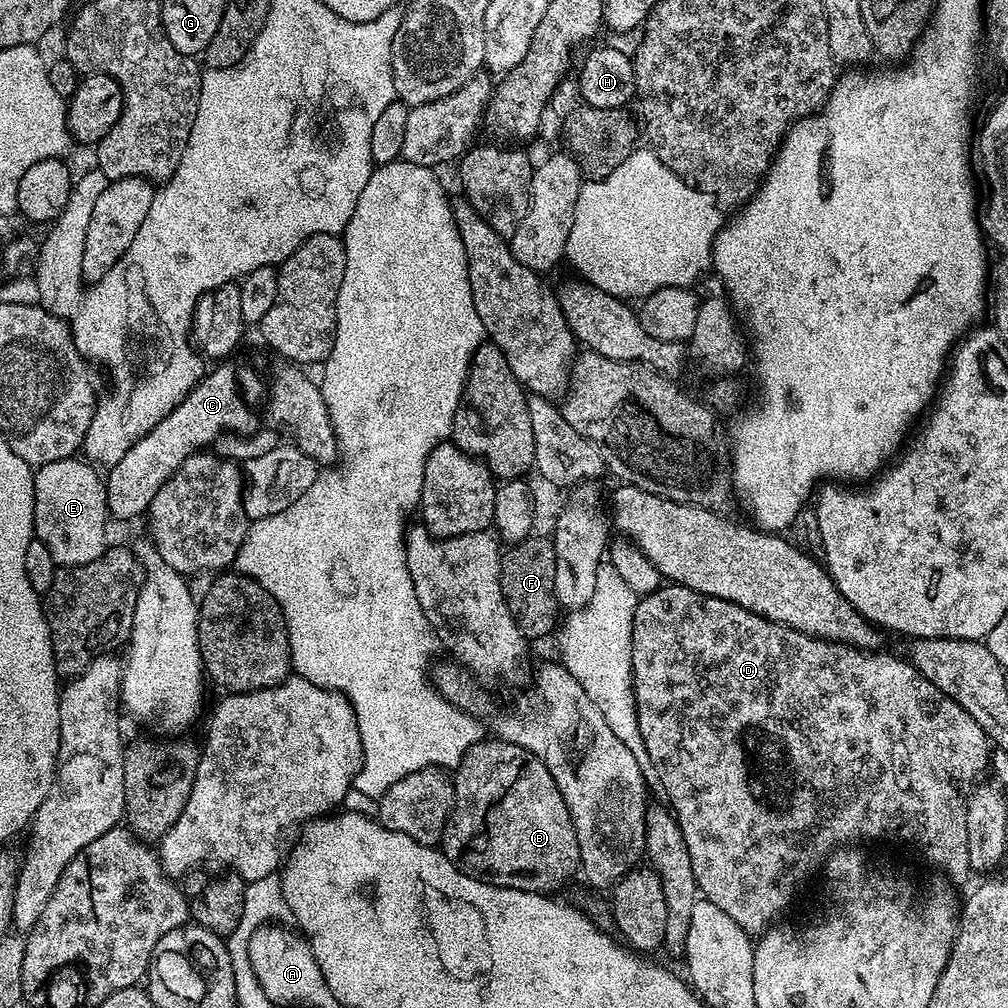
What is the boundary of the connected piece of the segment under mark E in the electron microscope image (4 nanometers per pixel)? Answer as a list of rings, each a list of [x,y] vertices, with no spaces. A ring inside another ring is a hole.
[[[79,457],[59,459],[39,465],[34,471],[34,532],[48,549],[57,567],[73,568],[96,561],[107,551],[108,530],[106,528],[110,513],[106,502],[105,479],[89,461]]]

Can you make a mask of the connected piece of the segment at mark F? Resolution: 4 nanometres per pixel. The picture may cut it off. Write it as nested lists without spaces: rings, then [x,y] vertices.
[[[533,534],[527,540],[511,545],[500,558],[500,585],[504,602],[508,605],[518,630],[522,630],[525,638],[532,642],[539,636],[548,636],[551,632],[553,635],[558,624],[558,605],[554,594],[555,557],[551,539],[544,537],[543,540],[539,534]]]

